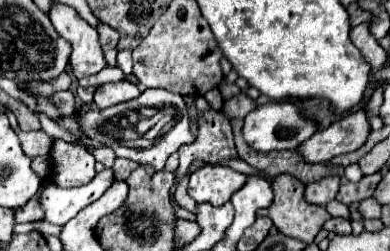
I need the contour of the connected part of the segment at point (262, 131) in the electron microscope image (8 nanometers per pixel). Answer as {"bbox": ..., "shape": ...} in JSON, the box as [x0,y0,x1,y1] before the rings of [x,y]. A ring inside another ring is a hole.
{"bbox":[244,101,316,151],"shape":[[[274,101],[256,107],[244,119],[244,139],[256,151],[282,151],[282,149],[296,149],[306,139],[316,133],[316,121],[302,117],[302,109],[290,101]]]}

